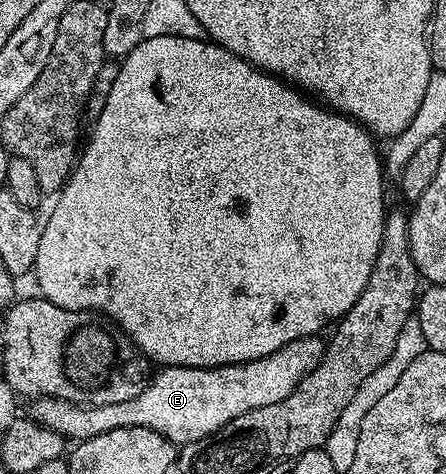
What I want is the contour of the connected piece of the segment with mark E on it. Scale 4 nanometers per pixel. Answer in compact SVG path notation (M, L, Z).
M315 335L296 339L292 343L284 343L280 351L272 351L272 355L264 355L264 359L252 359L235 365L221 365L211 369L189 369L186 365L168 365L159 368L150 378L150 383L140 391L134 399L124 399L122 403L107 405L74 405L71 401L55 397L40 397L29 402L29 420L38 425L56 431L61 437L71 442L87 441L96 435L104 435L113 429L124 427L148 427L168 440L175 446L193 446L205 437L212 437L221 431L232 419L240 419L248 411L256 411L260 407L268 407L268 403L280 403L280 399L288 399L298 384L322 362L326 353L327 342L321 341L321 336Z

